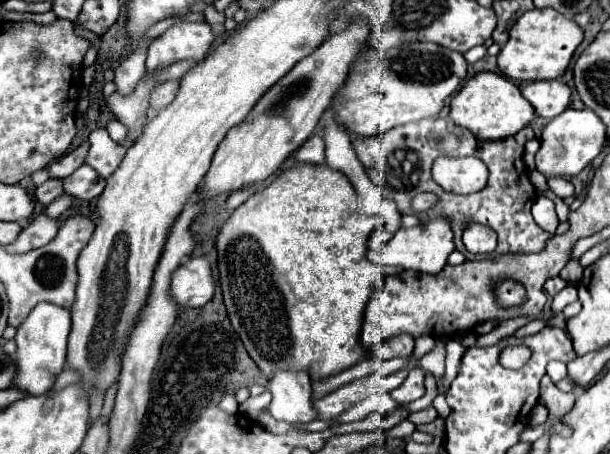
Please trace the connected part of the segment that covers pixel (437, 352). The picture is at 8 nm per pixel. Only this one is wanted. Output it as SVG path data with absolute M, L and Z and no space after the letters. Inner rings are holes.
M436 338L436 346L420 358L420 366L436 376L436 380L444 374L444 358L446 358L446 342L450 338Z

